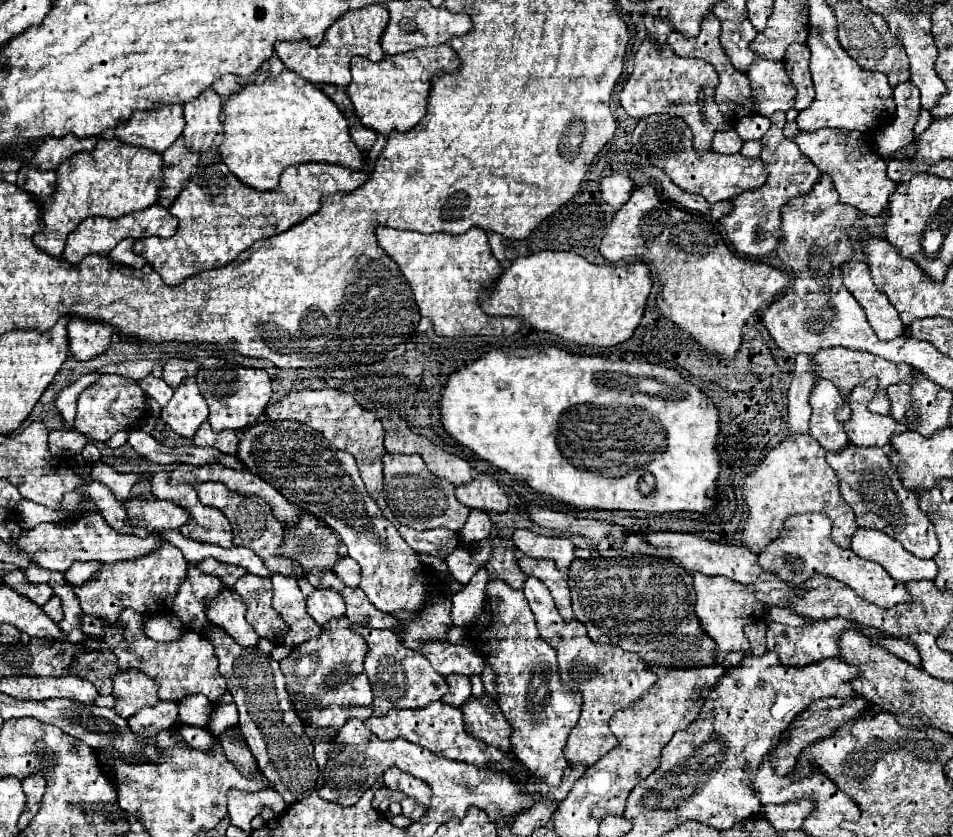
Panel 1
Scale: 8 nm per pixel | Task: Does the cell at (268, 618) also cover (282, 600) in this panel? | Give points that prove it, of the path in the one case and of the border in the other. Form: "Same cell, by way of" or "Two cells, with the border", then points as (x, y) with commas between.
Two cells, with the border (270, 577), (273, 583), (273, 608), (281, 615), (281, 618), (283, 618), (283, 620), (287, 622), (290, 628), (288, 634), (285, 636), (284, 643)

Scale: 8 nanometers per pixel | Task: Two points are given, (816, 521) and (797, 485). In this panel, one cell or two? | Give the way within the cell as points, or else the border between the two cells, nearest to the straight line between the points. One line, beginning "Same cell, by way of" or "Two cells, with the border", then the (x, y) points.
Two cells, with the border (786, 523), (786, 521), (790, 517), (795, 517), (796, 515), (802, 513), (824, 512), (831, 519), (831, 538), (835, 542)

